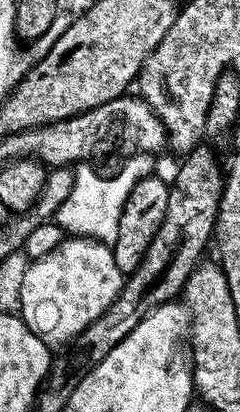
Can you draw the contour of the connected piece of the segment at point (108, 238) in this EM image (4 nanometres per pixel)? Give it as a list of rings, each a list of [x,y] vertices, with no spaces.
[[[140,153],[123,166],[123,171],[116,178],[102,178],[95,168],[79,168],[74,171],[75,183],[61,208],[56,212],[54,221],[71,236],[93,238],[112,247],[117,240],[117,224],[121,220],[123,201],[138,178],[146,178],[152,173],[150,153]]]

